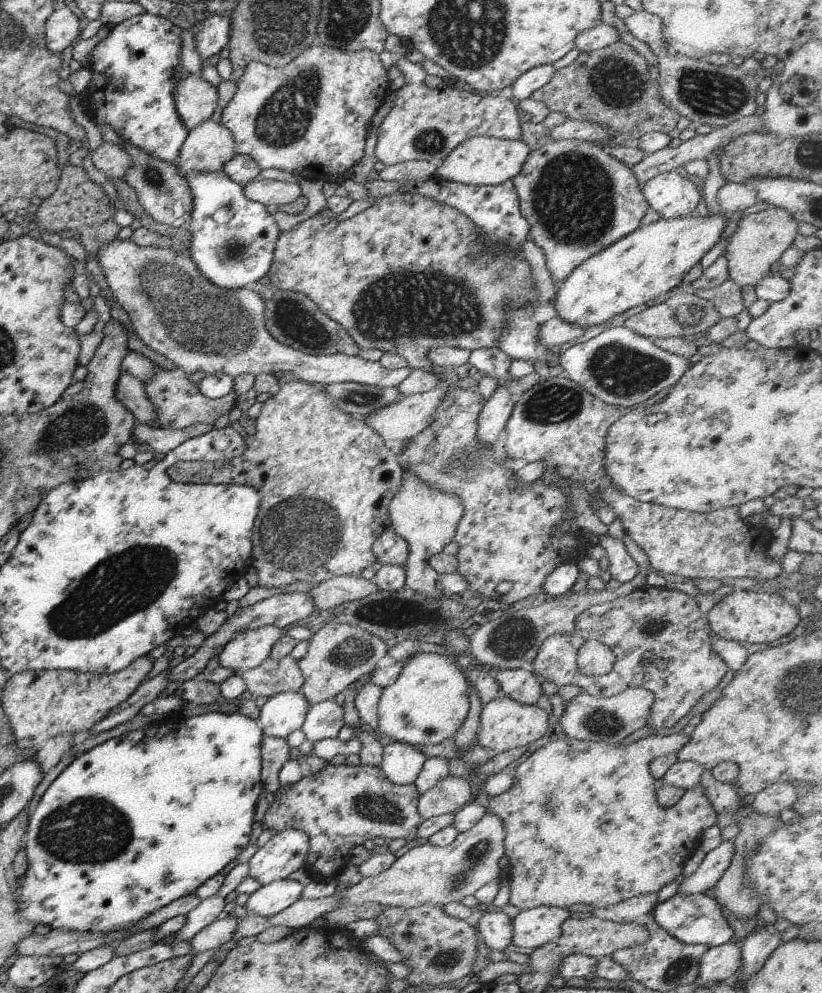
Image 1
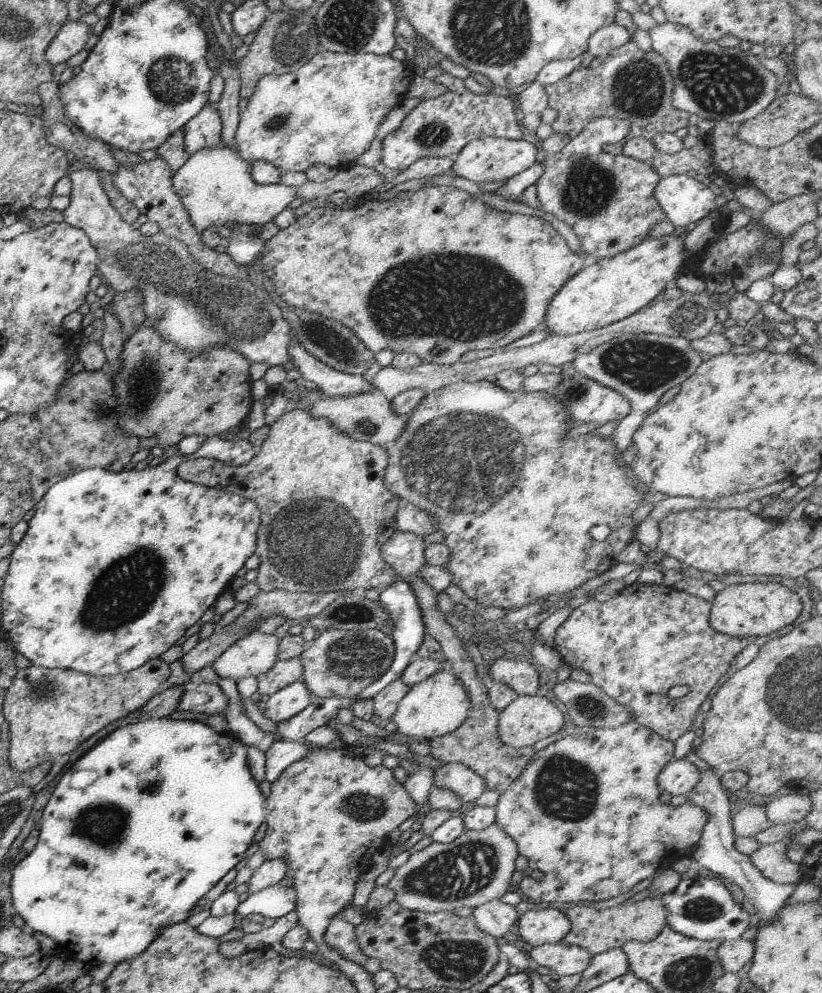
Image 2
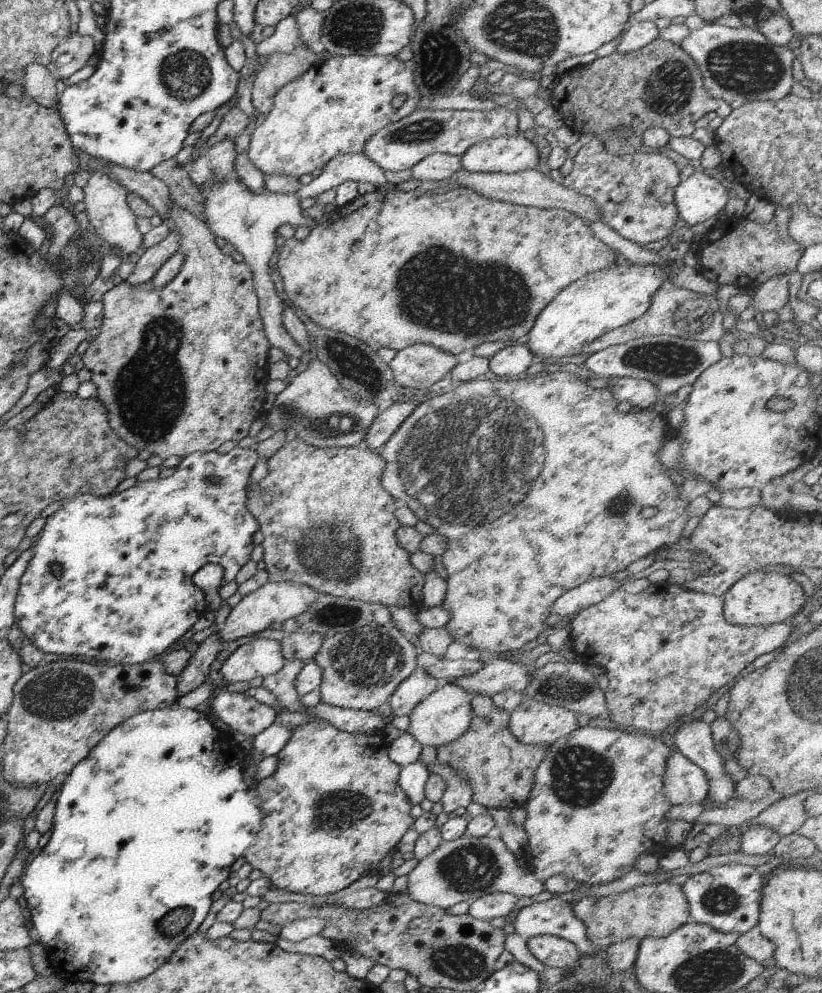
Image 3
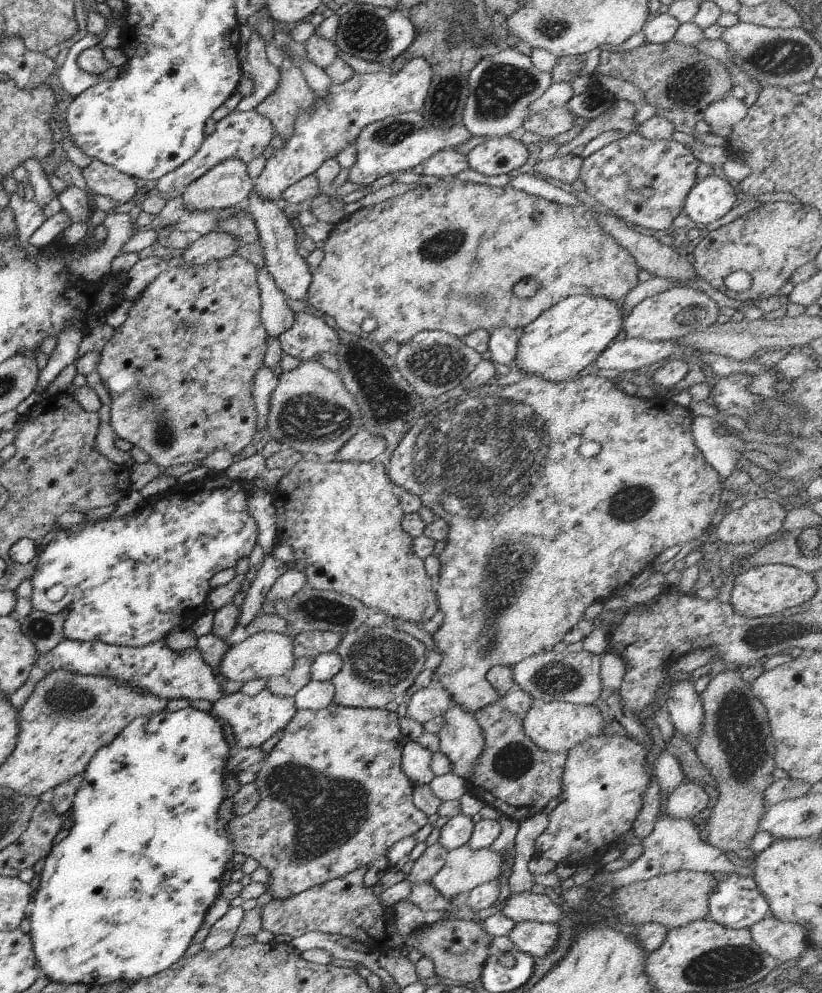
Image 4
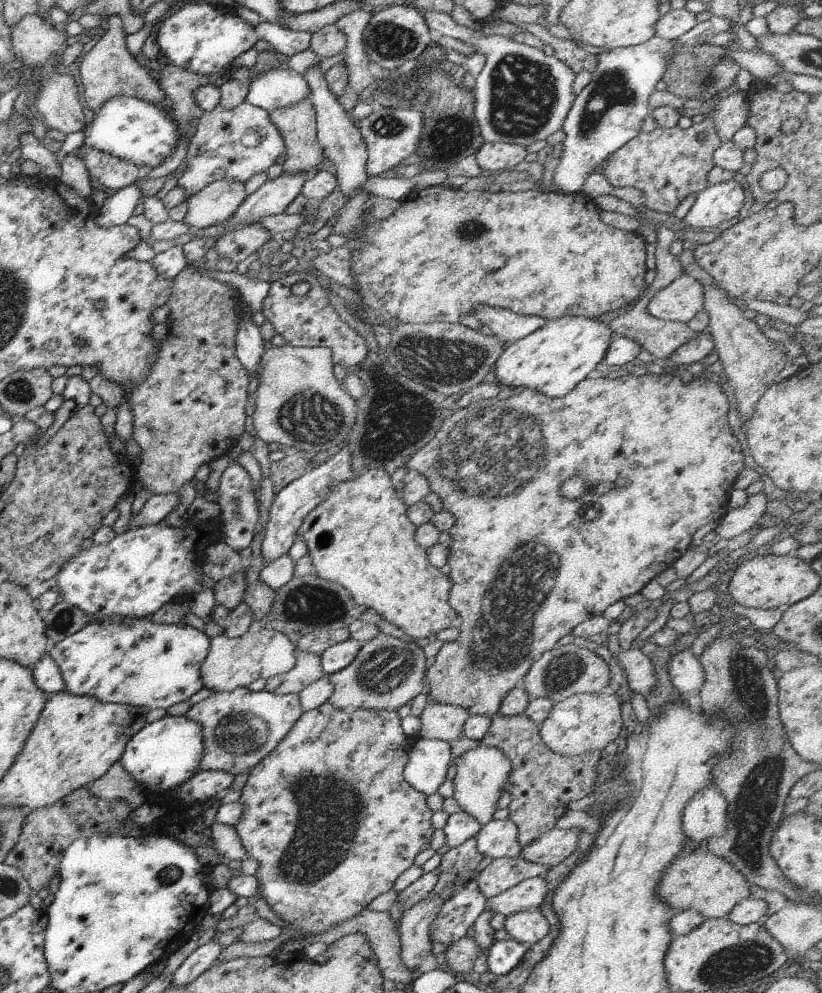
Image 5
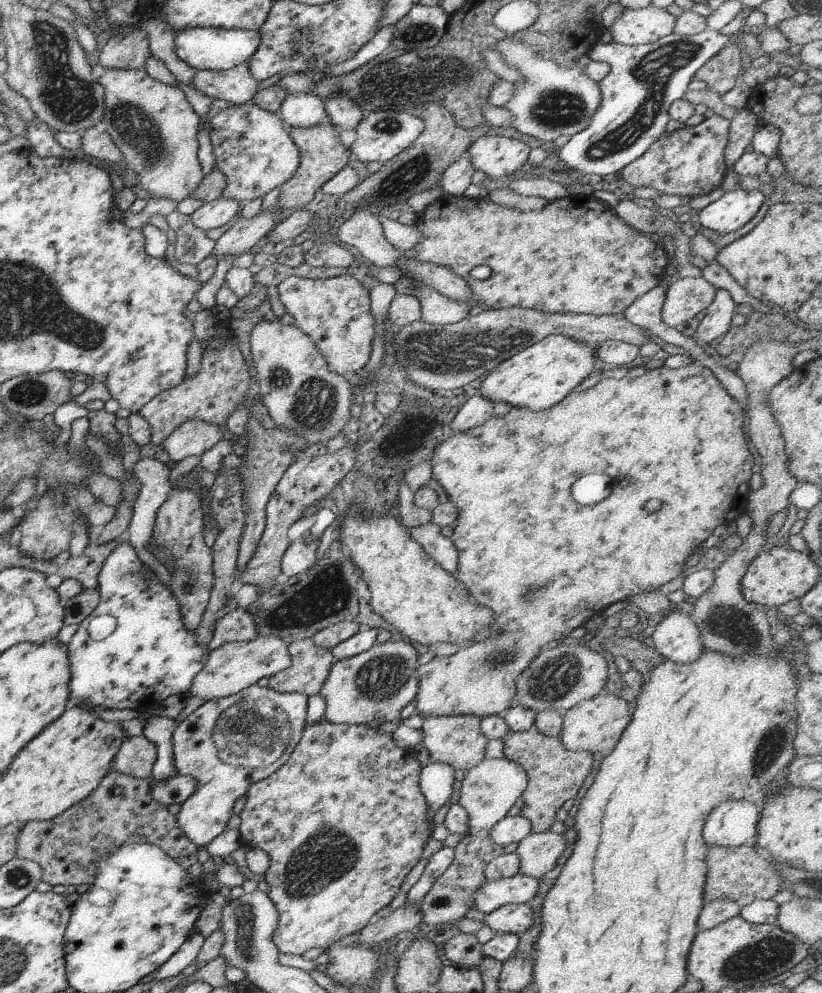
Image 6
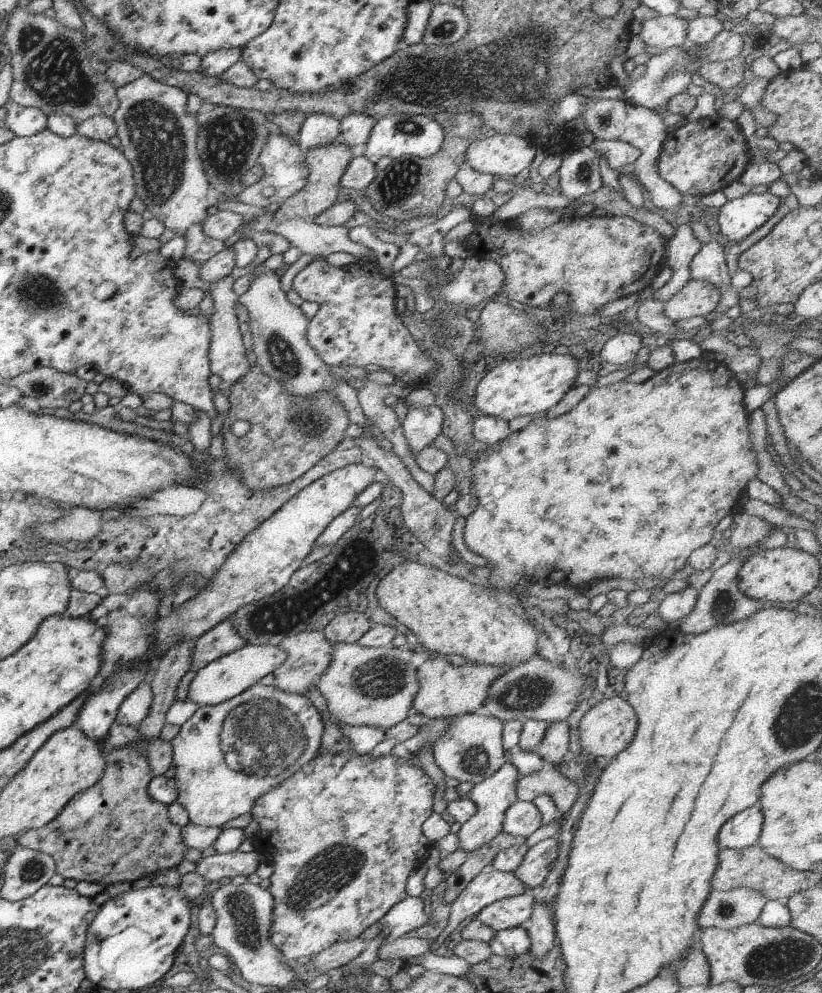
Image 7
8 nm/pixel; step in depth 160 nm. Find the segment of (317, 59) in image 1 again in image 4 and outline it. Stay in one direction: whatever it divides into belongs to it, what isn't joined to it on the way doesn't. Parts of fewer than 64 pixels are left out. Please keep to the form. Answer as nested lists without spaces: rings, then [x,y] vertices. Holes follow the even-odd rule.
[[[413,58],[405,62],[396,74],[391,74],[387,70],[373,72],[372,74],[351,74],[349,80],[345,82],[331,82],[331,88],[325,98],[317,98],[311,102],[309,112],[297,112],[295,124],[293,124],[293,134],[285,138],[281,148],[276,149],[265,159],[263,169],[259,176],[252,181],[252,190],[265,200],[275,200],[281,197],[283,190],[289,188],[291,184],[314,174],[317,168],[328,159],[334,158],[349,144],[354,144],[358,134],[369,124],[379,120],[385,120],[391,116],[397,116],[409,111],[421,111],[425,94],[429,89],[429,66],[423,58]]]

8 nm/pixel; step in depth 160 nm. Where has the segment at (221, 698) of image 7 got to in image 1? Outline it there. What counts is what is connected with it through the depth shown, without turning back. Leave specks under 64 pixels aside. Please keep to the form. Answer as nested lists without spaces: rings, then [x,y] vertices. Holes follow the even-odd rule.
[[[267,625],[237,635],[218,652],[218,665],[238,674],[255,669],[269,658],[271,647],[284,631]]]

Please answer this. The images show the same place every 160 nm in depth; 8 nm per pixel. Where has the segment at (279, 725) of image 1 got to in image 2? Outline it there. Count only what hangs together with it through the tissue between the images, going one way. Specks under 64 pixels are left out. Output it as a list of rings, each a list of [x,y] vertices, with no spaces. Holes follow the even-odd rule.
[[[295,680],[295,682],[275,692],[265,702],[265,709],[262,712],[265,718],[268,718],[271,722],[285,722],[287,718],[292,718],[295,714],[304,710],[310,704],[312,698],[309,690],[305,688],[303,680]]]

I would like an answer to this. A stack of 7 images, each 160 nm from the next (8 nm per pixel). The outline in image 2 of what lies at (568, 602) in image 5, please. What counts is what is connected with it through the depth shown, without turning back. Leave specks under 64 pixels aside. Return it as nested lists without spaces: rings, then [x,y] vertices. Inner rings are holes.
[[[493,379],[457,380],[426,394],[409,414],[409,420],[405,422],[399,438],[390,448],[387,448],[388,466],[383,478],[384,486],[390,494],[397,496],[401,503],[413,504],[419,510],[425,510],[427,514],[435,518],[436,529],[443,533],[444,544],[451,554],[445,564],[447,571],[451,574],[451,584],[455,584],[461,592],[465,592],[465,596],[473,598],[477,604],[514,611],[542,598],[552,598],[571,592],[583,582],[605,572],[609,566],[615,565],[617,554],[633,540],[633,530],[636,525],[635,520],[631,520],[631,512],[642,504],[644,490],[633,483],[628,466],[621,460],[622,454],[615,452],[609,436],[599,438],[595,434],[587,433],[579,434],[576,438],[567,438],[567,432],[571,428],[569,418],[567,418],[567,406],[549,392],[525,392],[523,389],[517,392],[507,392],[499,388]],[[593,526],[608,526],[608,536],[603,541],[593,540],[589,536],[589,530]],[[497,659],[487,665],[488,680],[503,682],[518,696],[533,696],[538,688],[538,674],[529,661]]]

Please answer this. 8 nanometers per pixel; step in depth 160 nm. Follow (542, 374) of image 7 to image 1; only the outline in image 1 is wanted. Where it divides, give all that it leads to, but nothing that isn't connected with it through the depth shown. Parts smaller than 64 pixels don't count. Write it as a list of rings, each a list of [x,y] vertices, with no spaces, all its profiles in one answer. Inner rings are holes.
[[[708,214],[702,216],[702,218],[694,218],[691,215],[675,217],[674,219],[658,218],[652,224],[640,224],[633,232],[584,260],[564,278],[553,302],[556,316],[561,318],[562,321],[580,326],[584,330],[589,327],[601,328],[609,318],[613,318],[617,314],[623,314],[625,310],[629,310],[629,308],[638,304],[645,304],[661,292],[673,290],[681,282],[683,275],[694,264],[697,264],[705,252],[721,239],[720,234],[724,227],[724,216],[715,215],[710,217]]]

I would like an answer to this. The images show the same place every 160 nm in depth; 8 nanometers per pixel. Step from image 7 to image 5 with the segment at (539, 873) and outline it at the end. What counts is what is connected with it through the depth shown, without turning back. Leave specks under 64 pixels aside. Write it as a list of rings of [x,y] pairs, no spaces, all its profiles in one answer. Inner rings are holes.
[[[553,827],[521,848],[520,857],[529,863],[555,868],[576,850],[579,832],[575,828],[561,830]]]

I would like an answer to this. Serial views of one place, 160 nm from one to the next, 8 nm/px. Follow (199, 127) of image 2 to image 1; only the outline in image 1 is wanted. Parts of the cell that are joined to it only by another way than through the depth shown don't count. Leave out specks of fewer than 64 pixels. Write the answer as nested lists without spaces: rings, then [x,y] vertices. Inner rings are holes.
[[[192,74],[186,77],[177,76],[176,79],[180,80],[174,89],[176,113],[186,130],[190,131],[198,124],[211,120],[217,100],[215,87]]]

